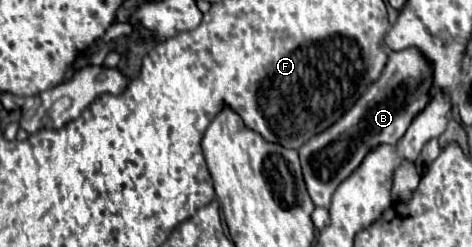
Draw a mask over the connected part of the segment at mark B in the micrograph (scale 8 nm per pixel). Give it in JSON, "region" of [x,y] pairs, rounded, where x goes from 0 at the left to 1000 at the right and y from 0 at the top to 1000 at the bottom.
{"region":[[[879,194],[850,211],[824,202],[820,235],[807,316],[790,332],[790,348],[782,348],[782,364],[706,510],[697,510],[697,526],[667,543],[633,607],[646,753],[667,834],[697,834],[710,761],[765,664],[786,599],[803,583],[841,583],[867,494],[909,405],[913,275],[892,211]]]}

